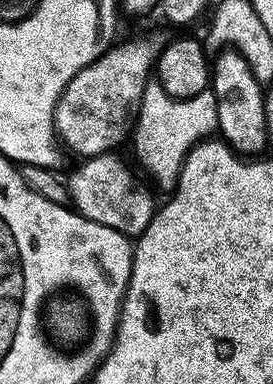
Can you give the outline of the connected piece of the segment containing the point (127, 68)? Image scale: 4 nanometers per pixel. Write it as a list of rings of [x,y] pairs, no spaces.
[[[132,39],[129,43],[120,43],[117,47],[109,46],[100,59],[90,64],[85,71],[78,73],[57,105],[56,129],[63,146],[70,149],[73,147],[80,155],[87,157],[104,157],[112,151],[124,138],[129,138],[134,127],[134,120],[137,118],[140,107],[146,100],[144,90],[149,90],[148,78],[153,78],[157,70],[157,60],[161,54],[161,48],[156,48],[152,39]]]

